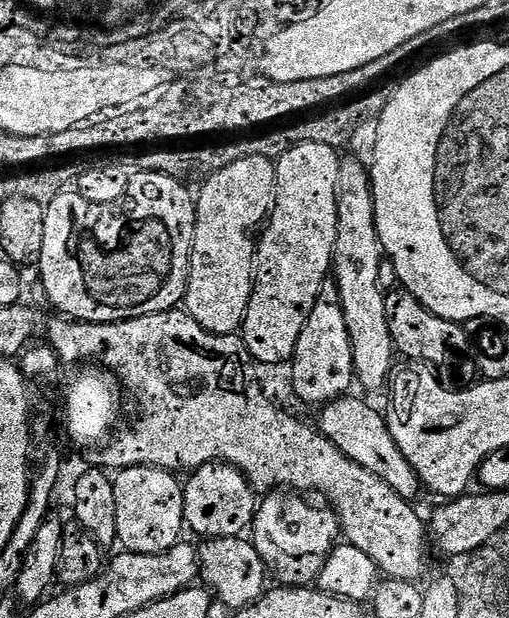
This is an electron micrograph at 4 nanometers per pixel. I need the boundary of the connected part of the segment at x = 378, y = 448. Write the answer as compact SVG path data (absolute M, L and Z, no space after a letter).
M352 397L335 398L319 411L320 433L326 436L326 440L330 440L330 444L334 444L334 448L341 450L350 460L354 460L354 464L362 464L366 472L374 472L374 476L390 484L390 488L394 488L398 496L416 500L420 490L422 491L420 477L414 472L406 456L402 456L398 444L394 444L394 436L390 436L387 417L381 411L379 414L370 403Z

